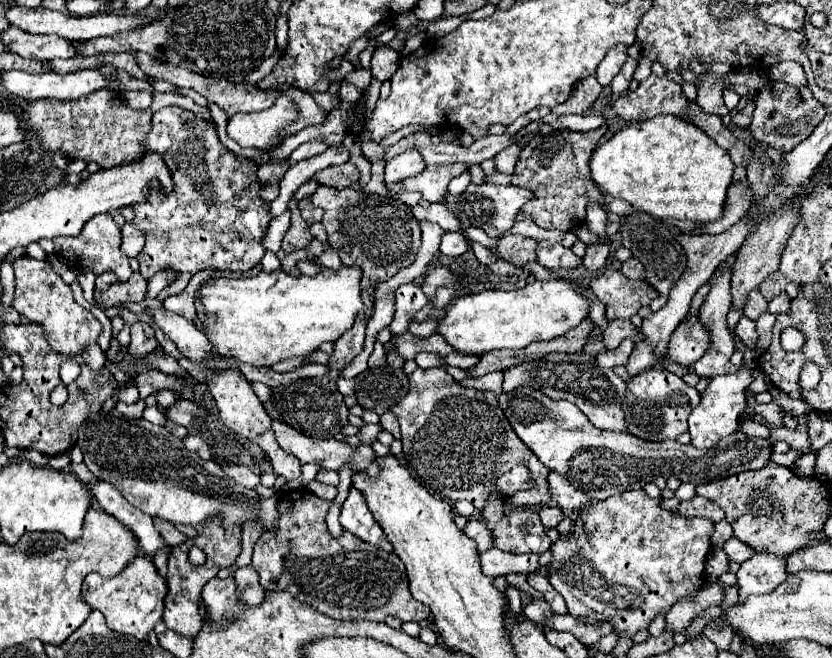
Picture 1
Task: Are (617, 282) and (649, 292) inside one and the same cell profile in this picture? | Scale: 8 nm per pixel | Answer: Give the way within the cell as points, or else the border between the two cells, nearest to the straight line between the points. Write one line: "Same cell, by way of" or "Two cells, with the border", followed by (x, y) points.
Same cell, by way of (633, 287)

